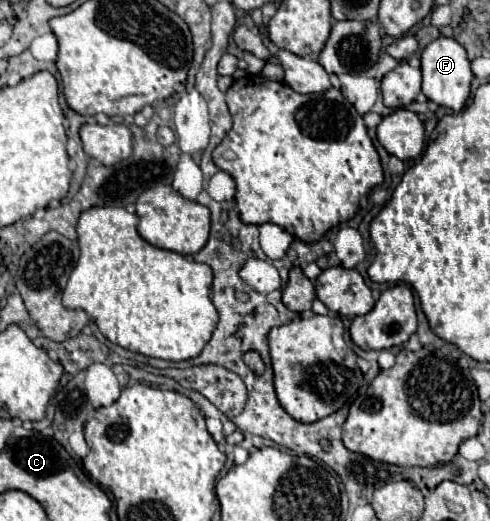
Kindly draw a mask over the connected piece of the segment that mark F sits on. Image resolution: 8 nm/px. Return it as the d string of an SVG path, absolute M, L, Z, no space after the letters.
M441 36L433 40L421 54L421 72L423 72L423 94L431 102L439 106L447 106L453 112L459 112L465 106L469 98L473 72L471 72L471 62L467 58L465 48L455 38Z

